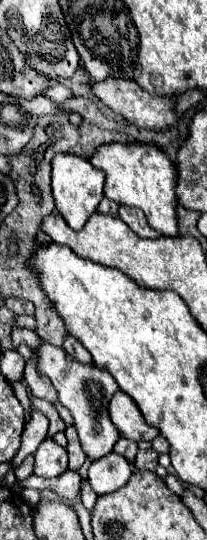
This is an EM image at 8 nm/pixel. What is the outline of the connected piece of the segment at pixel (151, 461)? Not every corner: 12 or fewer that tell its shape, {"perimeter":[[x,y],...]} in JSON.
{"perimeter":[[140,450],[136,466],[154,472],[158,452]]}

